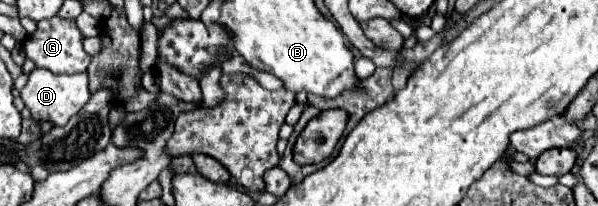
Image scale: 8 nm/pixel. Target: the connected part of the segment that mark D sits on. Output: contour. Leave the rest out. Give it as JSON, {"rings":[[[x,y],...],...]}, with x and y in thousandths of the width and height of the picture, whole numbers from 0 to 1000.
{"rings":[[[57,330],[47,408],[33,437],[33,476],[40,485],[43,524],[54,544],[57,592],[80,583],[87,612],[107,612],[134,524],[147,495],[147,359],[120,359],[120,369],[94,369],[74,330]]]}

